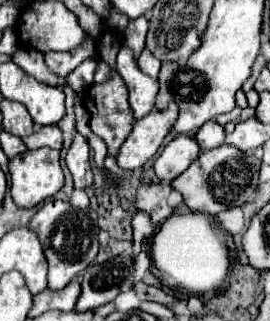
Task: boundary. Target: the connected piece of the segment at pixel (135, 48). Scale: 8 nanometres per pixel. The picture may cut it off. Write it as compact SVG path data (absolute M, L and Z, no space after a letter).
M144 16L130 22L126 26L126 30L122 32L122 44L128 46L134 52L134 58L138 58L142 54L142 50L144 50L146 32L148 32L148 20Z

